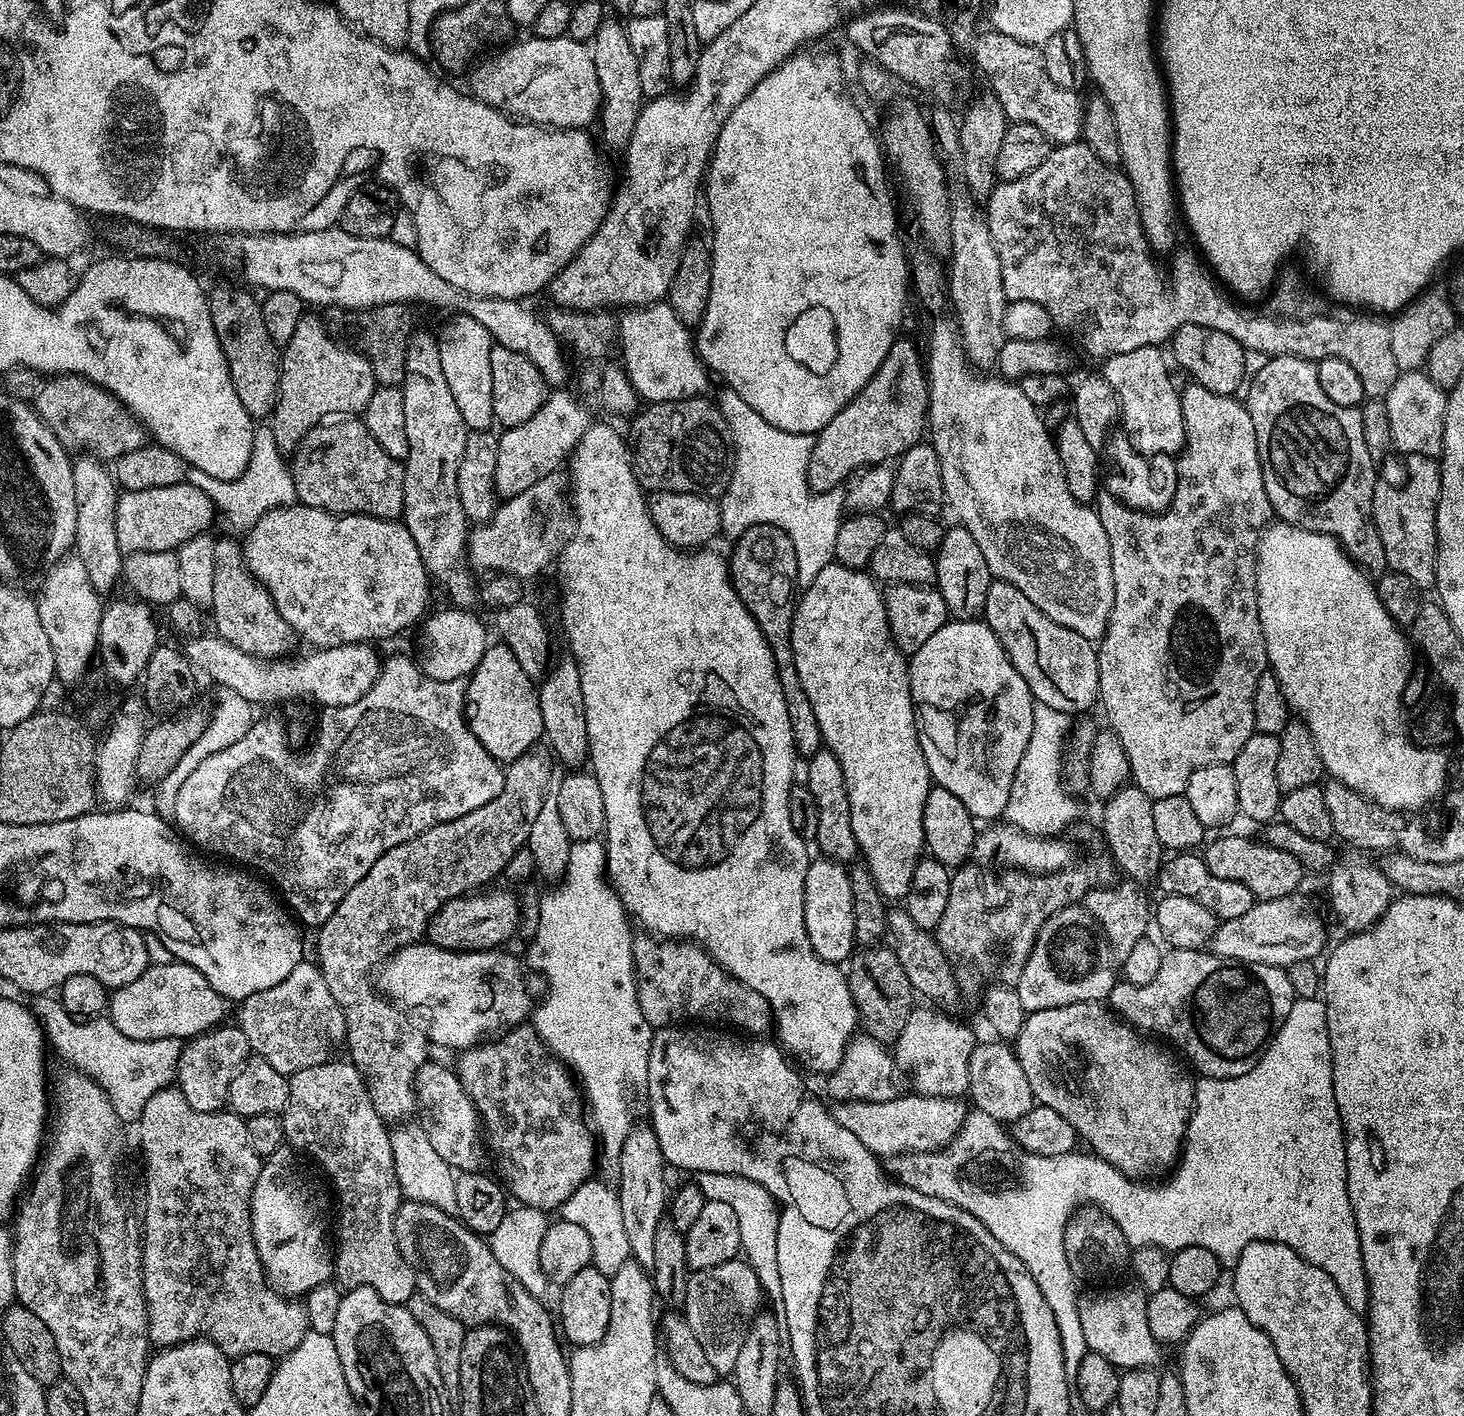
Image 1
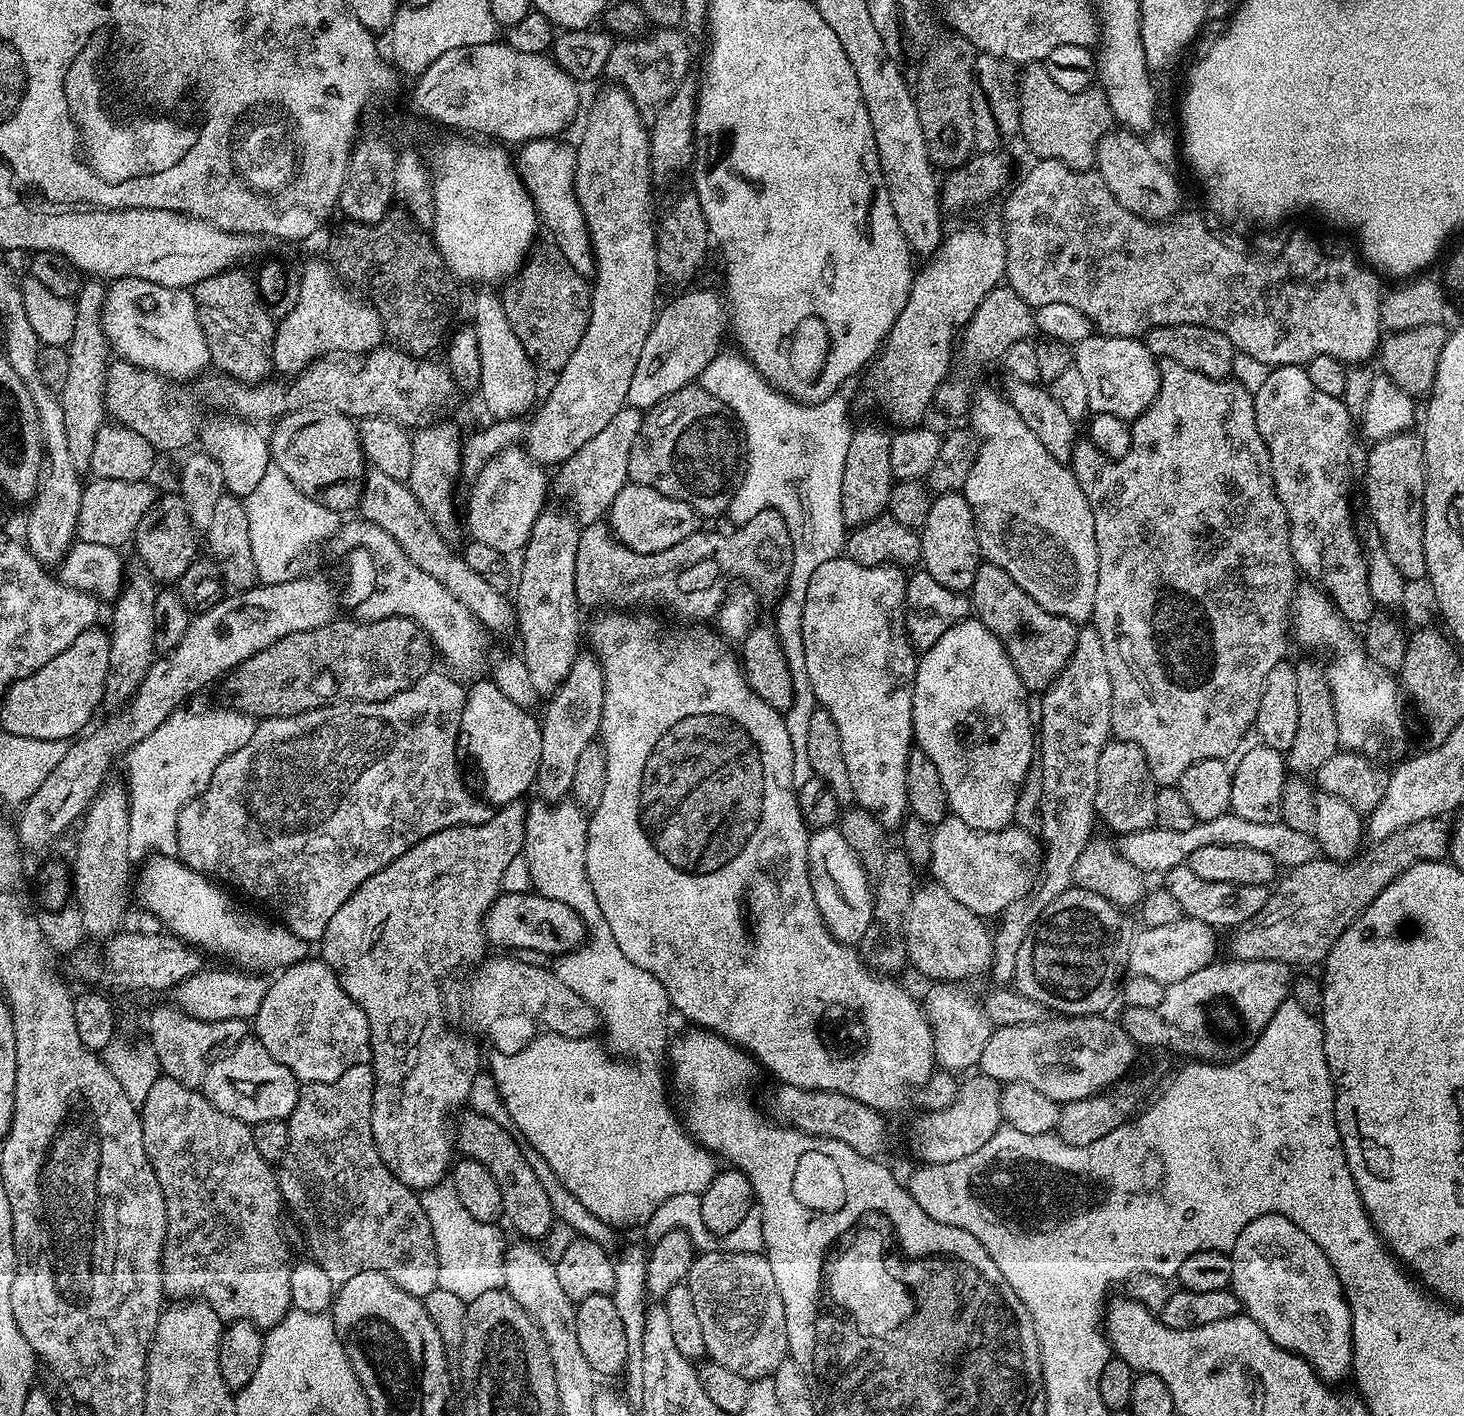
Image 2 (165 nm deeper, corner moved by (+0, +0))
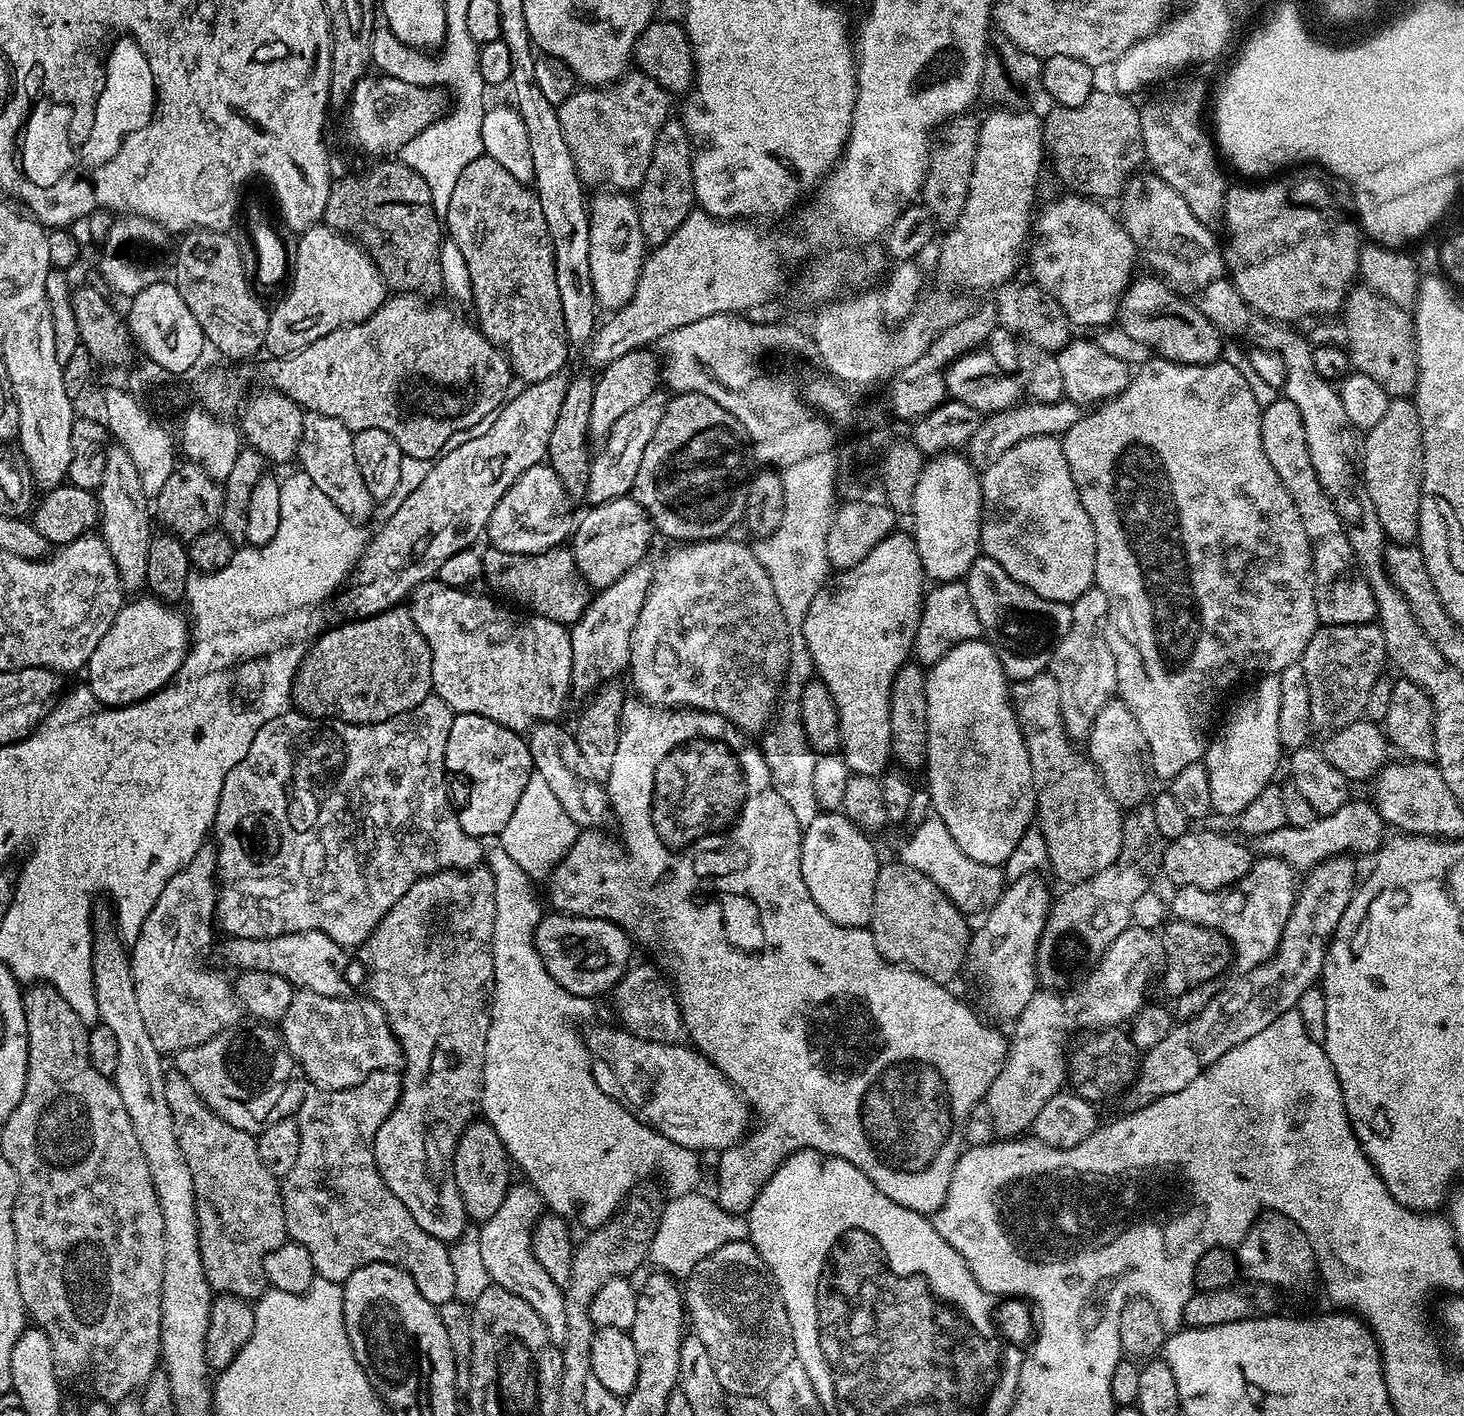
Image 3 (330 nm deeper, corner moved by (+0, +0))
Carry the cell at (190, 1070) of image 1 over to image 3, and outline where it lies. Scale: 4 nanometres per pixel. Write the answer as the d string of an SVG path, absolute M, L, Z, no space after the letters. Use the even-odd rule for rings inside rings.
M205 846L196 851L194 858L190 858L190 862L186 862L186 866L182 866L182 870L170 878L170 882L166 882L158 902L154 902L154 910L150 910L150 914L146 914L146 922L142 922L142 934L138 934L138 942L130 945L134 995L138 997L146 1031L161 1054L175 1054L190 1046L198 1046L222 1030L237 1027L241 1023L242 1005L233 981L227 980L218 969L207 968L200 961L212 944L217 887L216 849Z

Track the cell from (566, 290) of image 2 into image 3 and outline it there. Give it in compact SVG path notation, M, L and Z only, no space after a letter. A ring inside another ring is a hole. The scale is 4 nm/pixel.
M483 155L470 162L462 170L461 177L454 184L453 196L444 213L444 226L449 236L458 250L462 253L462 258L470 273L472 306L476 310L476 324L485 337L497 348L503 350L509 359L513 373L517 379L524 379L525 385L537 384L546 378L550 378L554 374L565 371L564 363L568 360L568 351L570 345L568 343L568 335L566 334L566 322L562 316L562 298L558 296L558 278L554 274L554 246L550 242L550 230L546 226L546 218L542 215L542 202L538 202L535 191L531 187L524 185L520 180L511 177L509 173L494 158Z

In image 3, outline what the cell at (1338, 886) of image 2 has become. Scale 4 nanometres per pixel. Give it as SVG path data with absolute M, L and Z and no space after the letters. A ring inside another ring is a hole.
M1169 919L1162 929L1162 943L1164 946L1164 962L1162 965L1162 980L1164 988L1172 998L1181 996L1199 984L1215 981L1229 971L1234 955L1228 939L1212 928L1191 924L1185 920Z

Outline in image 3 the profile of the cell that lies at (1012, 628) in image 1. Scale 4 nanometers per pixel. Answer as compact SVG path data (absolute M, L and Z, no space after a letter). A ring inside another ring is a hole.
M983 554L977 556L970 566L966 583L978 622L982 622L983 639L998 654L998 662L1002 662L1004 675L1009 681L1034 678L1039 672L1045 671L1052 663L1058 642L1072 625L1071 604L1054 602L1034 594L1034 590L1010 578L1010 574L1006 574L998 562Z

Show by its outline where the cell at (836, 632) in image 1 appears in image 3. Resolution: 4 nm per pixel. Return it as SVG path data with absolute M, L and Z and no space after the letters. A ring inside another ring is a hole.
M903 530L891 532L886 538L882 538L882 542L878 542L878 546L874 546L874 550L870 550L870 554L866 554L866 558L862 558L862 562L858 562L858 566L837 571L829 579L828 583L822 586L822 590L818 590L818 594L814 594L814 602L810 602L810 610L806 610L806 622L804 623L806 646L810 646L810 658L812 659L815 675L824 683L826 690L830 690L830 698L834 698L834 706L838 706L840 752L843 755L849 773L852 774L879 777L884 769L889 767L892 760L892 747L890 746L890 690L898 670L902 665L909 663L910 657L913 655L912 643L918 634L918 622L924 609L924 597L926 595L926 577L922 566L922 558L918 558L915 539L907 531L905 532Z

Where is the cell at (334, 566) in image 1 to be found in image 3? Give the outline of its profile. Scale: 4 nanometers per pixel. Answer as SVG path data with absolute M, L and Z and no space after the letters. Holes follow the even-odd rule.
M438 578L426 580L418 585L410 595L410 611L414 618L414 626L418 626L418 630L422 630L422 638L426 638L426 642L432 651L432 690L435 695L442 698L442 702L446 702L446 706L452 708L453 713L465 712L466 714L482 714L482 718L490 718L494 722L498 722L502 726L506 726L510 730L521 734L527 733L538 722L556 722L561 718L564 712L564 703L567 702L568 696L572 692L572 655L570 654L570 631L565 625L558 622L550 622L550 618L542 618L525 614L523 611L514 610L511 612L508 608L503 608L500 604L495 604L491 600L493 597L476 596L475 591L465 590L462 588L451 588L446 586Z

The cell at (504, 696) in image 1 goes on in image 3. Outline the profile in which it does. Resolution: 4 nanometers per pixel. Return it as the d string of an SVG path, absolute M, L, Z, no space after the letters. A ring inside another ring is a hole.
M465 712L455 713L452 717L450 738L446 738L444 766L449 773L457 772L468 779L468 797L465 798L464 805L459 805L458 815L462 830L477 838L496 838L502 830L506 830L506 822L510 822L510 817L514 815L518 798L522 798L522 790L526 790L526 782L530 782L530 774L534 770L528 741L521 733L510 730L490 718L482 718L482 714Z

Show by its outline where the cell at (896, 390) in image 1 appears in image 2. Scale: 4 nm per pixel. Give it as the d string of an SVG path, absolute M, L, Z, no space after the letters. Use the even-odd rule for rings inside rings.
M984 220L981 224L968 224L957 232L949 231L936 255L925 264L928 265L921 272L919 269L913 275L906 306L902 306L902 314L898 314L890 334L884 339L868 376L877 406L888 412L896 426L916 426L923 421L920 419L927 414L928 407L933 407L935 392L953 371L952 343L957 343L958 330L965 327L983 299L1005 279L1006 242L1001 221Z

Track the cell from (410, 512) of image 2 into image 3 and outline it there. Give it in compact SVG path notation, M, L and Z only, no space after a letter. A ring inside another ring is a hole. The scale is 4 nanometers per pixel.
M309 412L304 418L304 429L300 439L298 464L304 473L314 481L314 486L346 514L346 518L357 522L372 512L374 501L370 490L366 490L366 482L358 470L358 462L354 462L353 433L338 418L330 418L326 414Z

